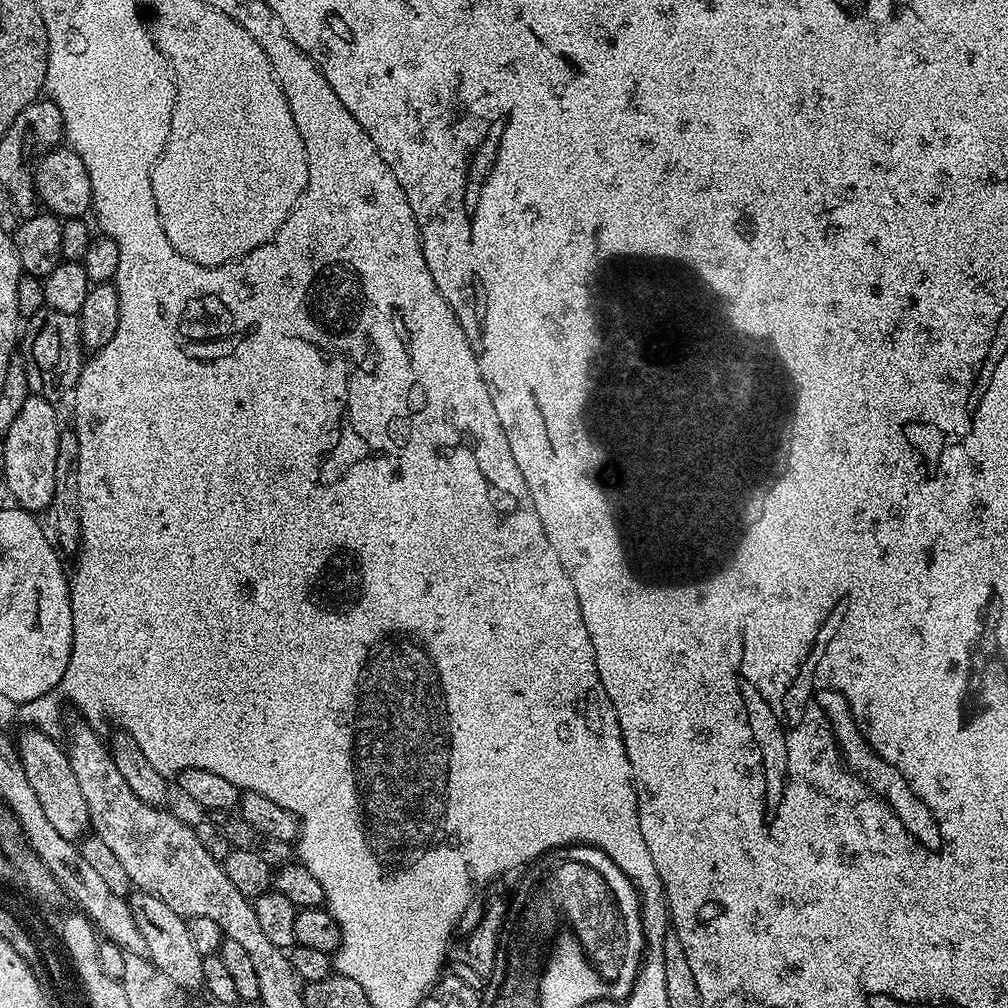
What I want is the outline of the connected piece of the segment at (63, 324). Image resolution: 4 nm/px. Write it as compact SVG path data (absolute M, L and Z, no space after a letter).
M43 308L37 315L27 319L22 332L21 351L26 366L27 386L31 395L53 402L75 389L84 365L84 347L80 341L79 319Z

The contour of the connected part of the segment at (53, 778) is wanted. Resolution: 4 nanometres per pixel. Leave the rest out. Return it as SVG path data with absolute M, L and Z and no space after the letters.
M35 726L25 727L25 732L18 740L18 751L22 770L26 770L26 778L42 810L46 813L47 820L62 834L62 838L79 841L89 831L90 812L86 810L86 798L78 787L78 777L68 761L68 753L63 747L60 748L51 739L47 732L41 732Z

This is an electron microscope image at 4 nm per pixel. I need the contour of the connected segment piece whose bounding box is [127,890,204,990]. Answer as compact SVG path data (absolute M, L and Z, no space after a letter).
M136 890L127 897L130 914L134 916L134 923L146 942L146 956L154 967L162 970L166 978L175 982L177 988L200 988L204 982L202 962L204 957L194 950L194 941L190 938L190 930L185 917L181 916L167 899L154 896L150 892Z

